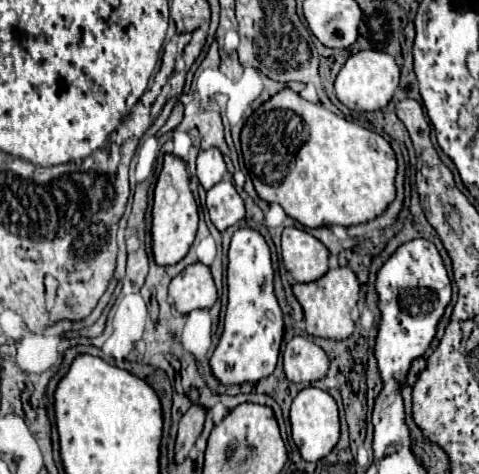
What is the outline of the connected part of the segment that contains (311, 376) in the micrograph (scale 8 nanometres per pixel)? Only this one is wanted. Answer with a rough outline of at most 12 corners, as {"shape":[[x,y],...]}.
{"shape":[[309,338],[285,346],[291,382],[311,384],[327,374],[329,358]]}

